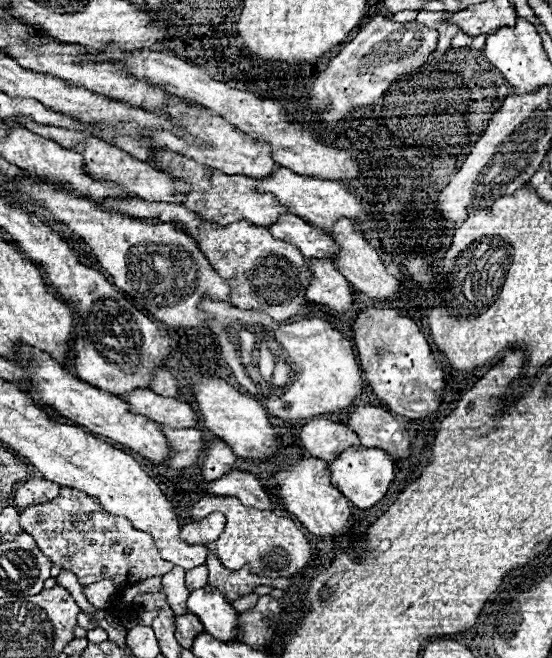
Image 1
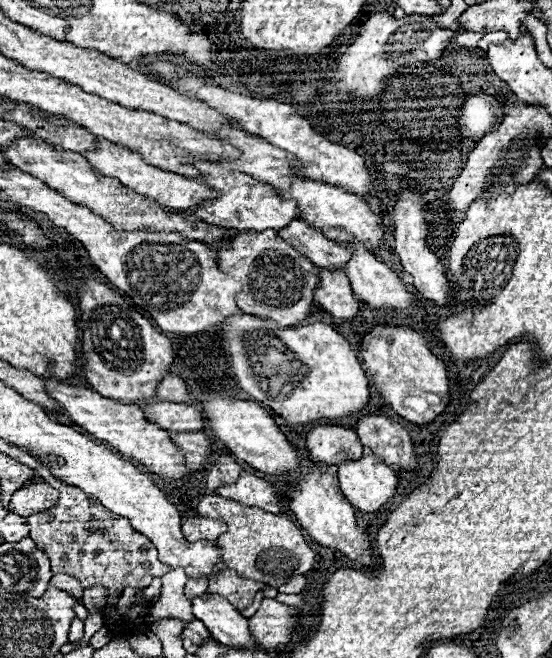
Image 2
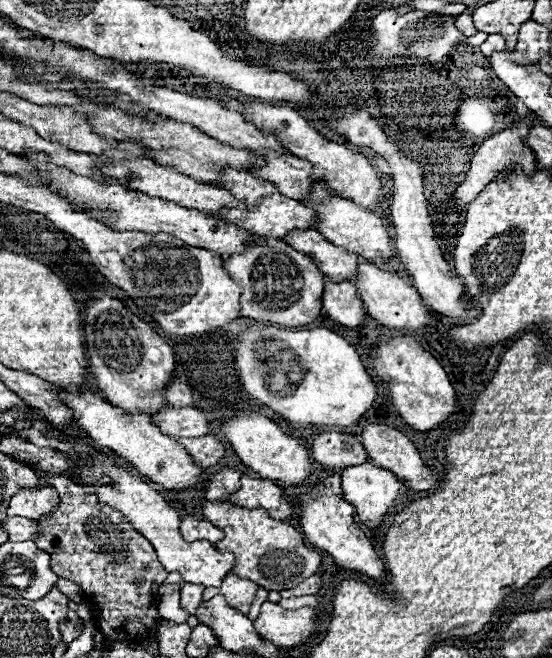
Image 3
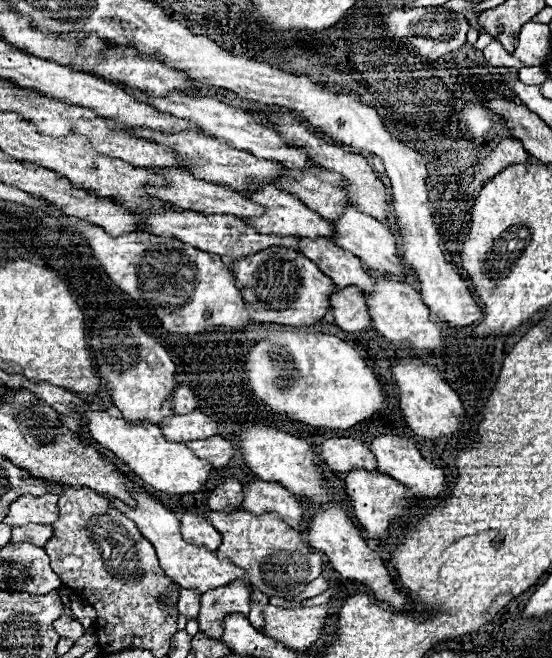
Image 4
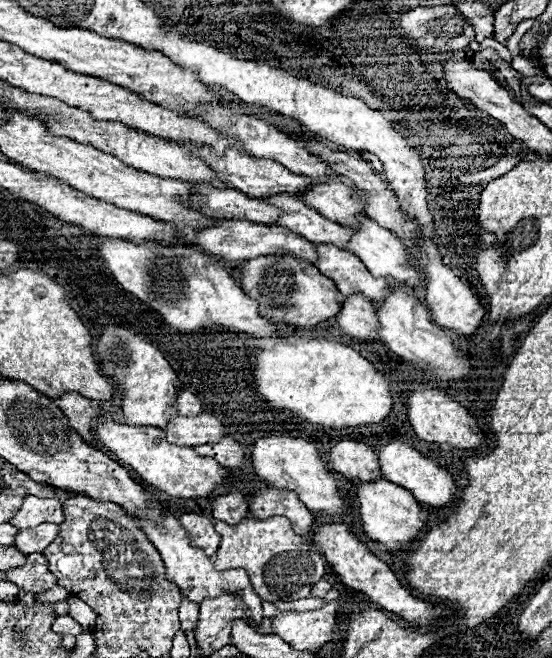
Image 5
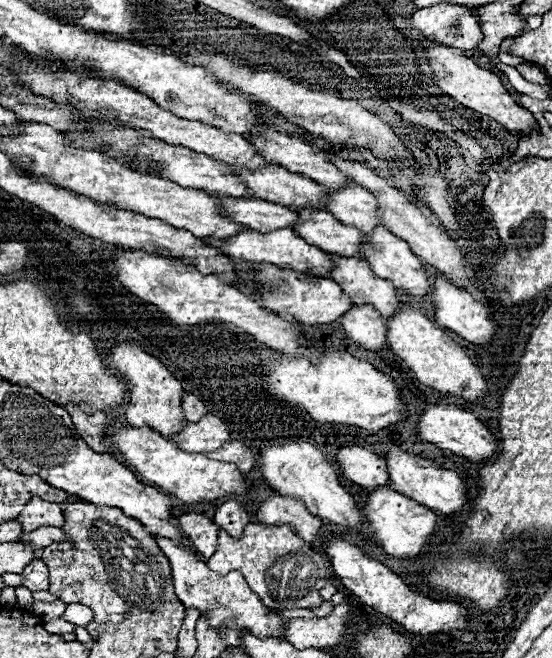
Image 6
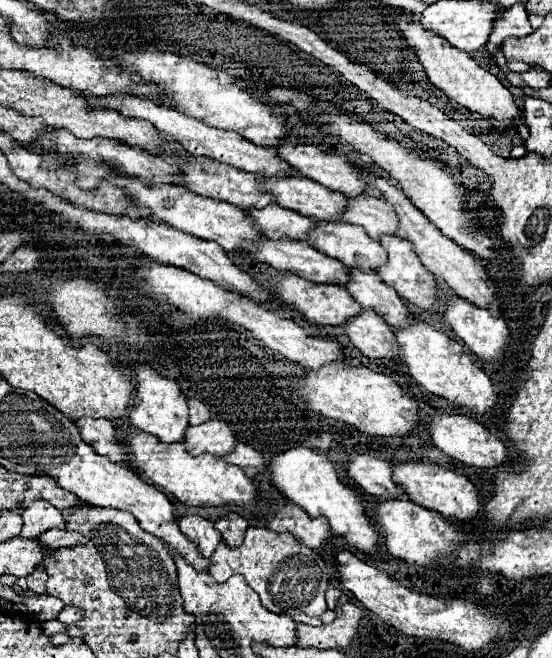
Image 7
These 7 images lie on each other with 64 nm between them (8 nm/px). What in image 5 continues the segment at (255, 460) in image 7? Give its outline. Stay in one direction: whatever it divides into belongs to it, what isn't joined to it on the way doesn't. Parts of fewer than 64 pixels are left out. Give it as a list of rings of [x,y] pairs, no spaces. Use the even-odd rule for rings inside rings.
[[[224,436],[224,440],[218,440],[216,444],[194,446],[194,450],[200,456],[214,458],[224,468],[240,468],[246,462],[246,456],[248,456],[248,452],[230,436]]]

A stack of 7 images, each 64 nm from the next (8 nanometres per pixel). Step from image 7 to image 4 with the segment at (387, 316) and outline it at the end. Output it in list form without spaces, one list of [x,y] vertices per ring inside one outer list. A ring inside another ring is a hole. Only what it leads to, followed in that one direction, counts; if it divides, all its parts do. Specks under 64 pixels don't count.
[[[298,238],[298,248],[304,256],[308,256],[338,288],[344,288],[348,284],[356,284],[360,290],[368,292],[372,288],[374,280],[368,278],[368,274],[362,268],[362,262],[358,256],[342,250],[328,238]]]

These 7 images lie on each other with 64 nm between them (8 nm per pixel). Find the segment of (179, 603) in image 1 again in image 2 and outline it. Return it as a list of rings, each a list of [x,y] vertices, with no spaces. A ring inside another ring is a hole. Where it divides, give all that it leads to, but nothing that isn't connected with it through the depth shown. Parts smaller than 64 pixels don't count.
[[[171,569],[162,578],[161,594],[150,607],[150,614],[146,617],[147,625],[160,618],[180,618],[180,620],[194,620],[190,610],[190,600],[184,598],[184,587],[188,580],[184,569]]]

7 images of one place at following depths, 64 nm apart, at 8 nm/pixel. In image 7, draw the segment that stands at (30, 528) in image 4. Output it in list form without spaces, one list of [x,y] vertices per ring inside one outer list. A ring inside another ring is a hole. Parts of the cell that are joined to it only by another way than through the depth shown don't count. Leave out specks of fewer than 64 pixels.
[[[46,530],[42,534],[36,536],[36,540],[44,546],[52,546],[52,548],[60,548],[60,546],[76,546],[76,544],[84,544],[84,536],[80,536],[78,532],[68,532],[68,530]]]

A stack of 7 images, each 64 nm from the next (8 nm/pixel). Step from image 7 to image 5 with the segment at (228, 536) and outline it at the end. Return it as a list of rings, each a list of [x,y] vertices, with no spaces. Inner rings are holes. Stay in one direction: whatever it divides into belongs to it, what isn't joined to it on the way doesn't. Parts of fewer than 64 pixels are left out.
[[[232,488],[230,492],[220,494],[212,500],[212,510],[214,510],[216,520],[236,524],[236,520],[240,520],[248,514],[248,504],[244,500],[244,494]]]

